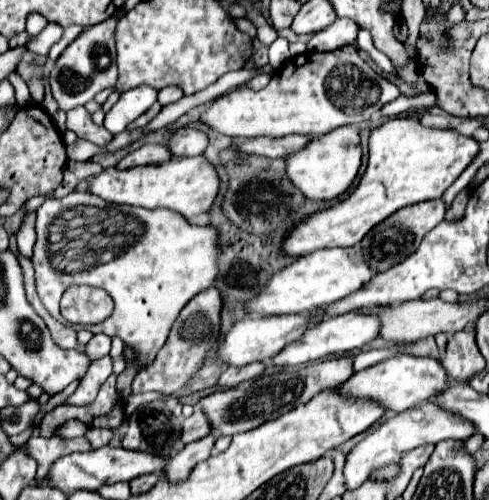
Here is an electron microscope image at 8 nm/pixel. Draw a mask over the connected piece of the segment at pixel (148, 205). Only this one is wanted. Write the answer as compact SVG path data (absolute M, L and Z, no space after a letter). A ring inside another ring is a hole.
M197 155L197 157L181 157L173 159L169 163L161 165L145 165L145 167L133 167L127 171L119 171L115 167L103 169L89 185L89 191L107 203L127 203L135 207L145 207L145 209L157 209L157 207L167 207L183 217L191 219L193 215L201 215L211 209L213 201L217 199L221 179L217 175L217 169L213 163L207 161L207 157Z

